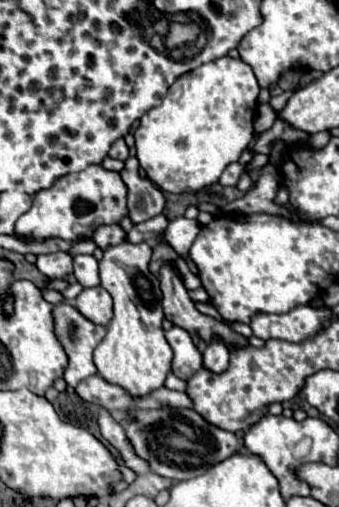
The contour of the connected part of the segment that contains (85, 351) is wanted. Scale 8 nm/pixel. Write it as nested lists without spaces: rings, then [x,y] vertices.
[[[67,301],[57,303],[57,305],[53,307],[53,313],[51,313],[51,315],[53,315],[55,335],[57,335],[61,347],[63,347],[63,351],[65,351],[65,355],[67,355],[67,367],[65,367],[65,371],[63,371],[63,379],[65,379],[65,383],[67,383],[69,387],[75,387],[79,381],[83,381],[83,379],[87,379],[87,377],[91,377],[91,375],[97,373],[97,367],[95,367],[95,363],[93,363],[93,351],[95,351],[97,345],[103,341],[107,329],[105,329],[103,325],[91,323],[87,317],[83,317],[83,315],[75,309],[75,305],[71,305],[71,303],[67,303]]]

